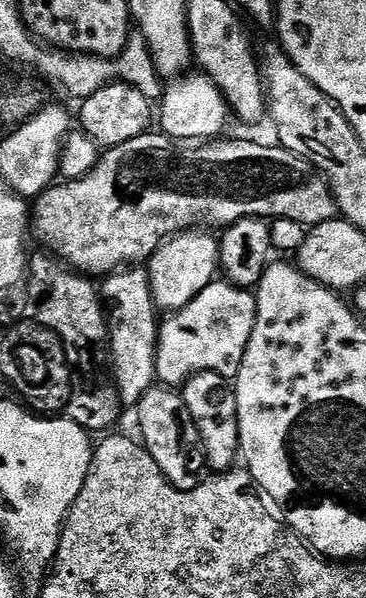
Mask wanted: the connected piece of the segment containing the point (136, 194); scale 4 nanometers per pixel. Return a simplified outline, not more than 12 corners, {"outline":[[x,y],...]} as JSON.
{"outline":[[148,132],[34,199],[103,276],[198,226],[336,217],[308,158]]}

